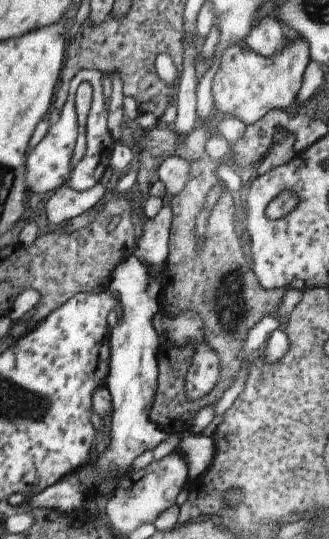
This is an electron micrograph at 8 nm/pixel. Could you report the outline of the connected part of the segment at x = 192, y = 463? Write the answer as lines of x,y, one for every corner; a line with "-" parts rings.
188,430
181,433
179,451
188,465
189,480
193,480
215,466
215,443
211,437
193,435

